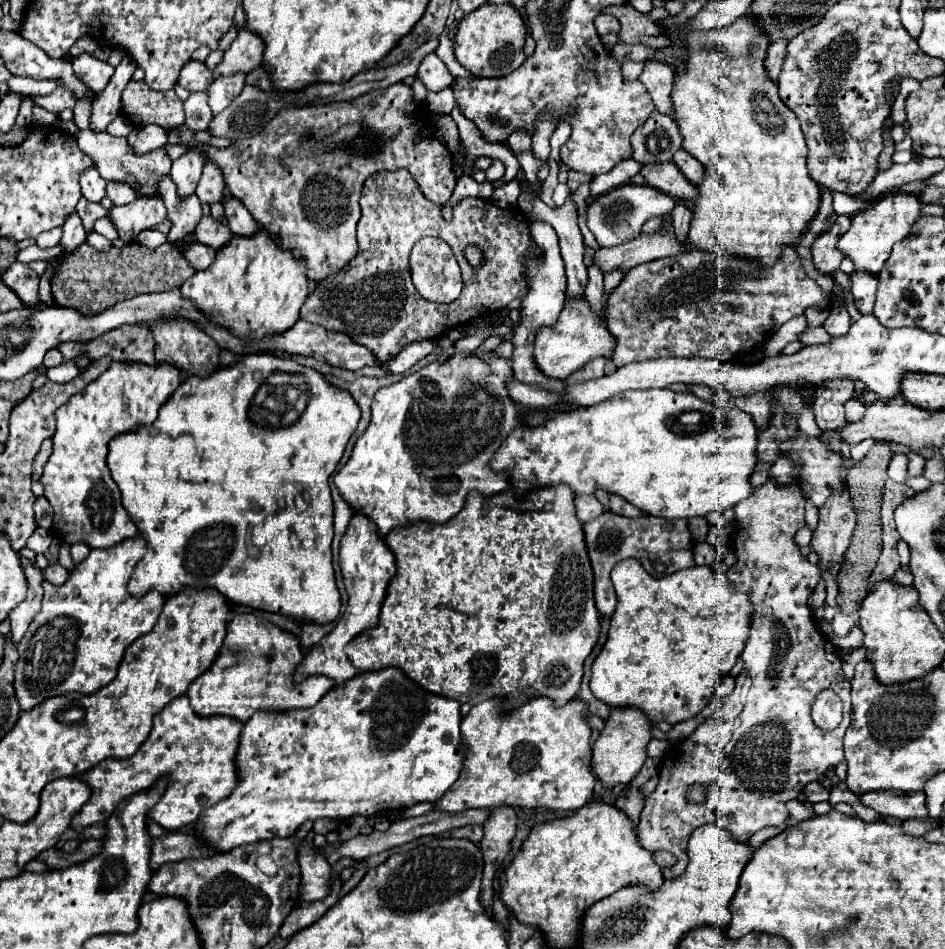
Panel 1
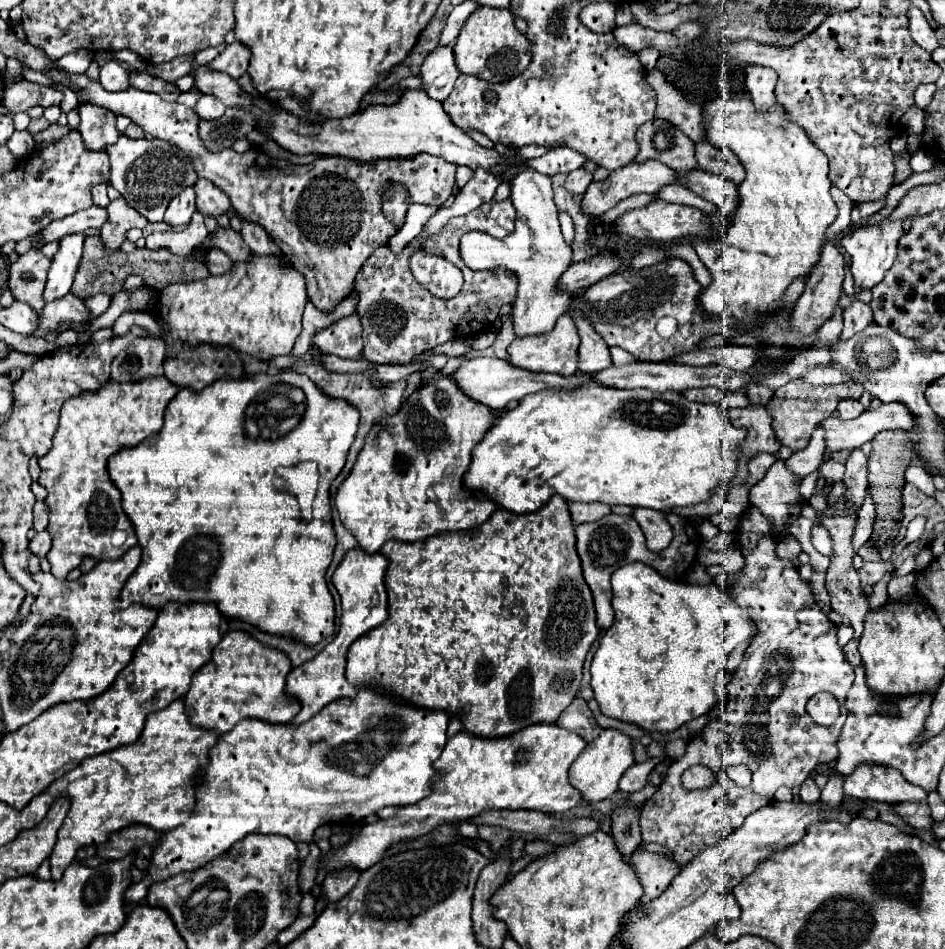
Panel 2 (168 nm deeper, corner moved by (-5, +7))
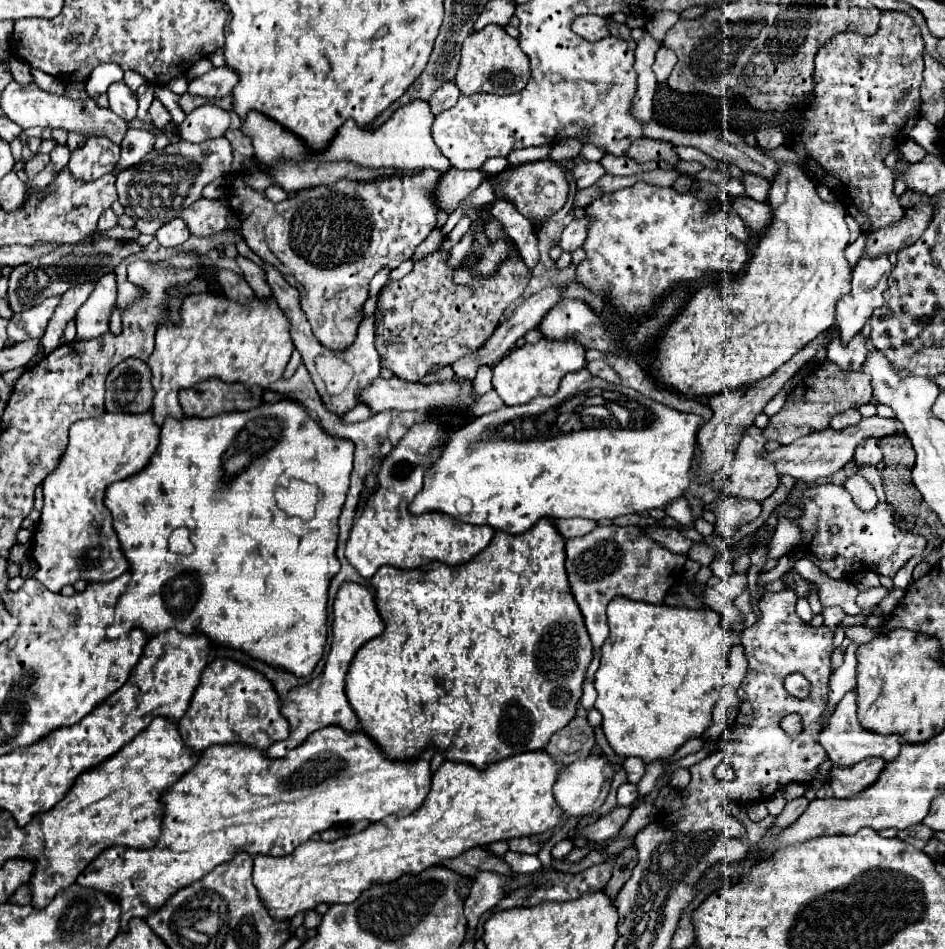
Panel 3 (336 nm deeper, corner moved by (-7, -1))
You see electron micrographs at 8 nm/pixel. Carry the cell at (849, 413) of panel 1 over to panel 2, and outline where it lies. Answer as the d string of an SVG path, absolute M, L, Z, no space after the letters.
M842 400L840 404L838 404L838 416L842 418L842 420L850 420L850 418L856 418L856 416L860 416L864 412L864 406L858 402L858 400Z

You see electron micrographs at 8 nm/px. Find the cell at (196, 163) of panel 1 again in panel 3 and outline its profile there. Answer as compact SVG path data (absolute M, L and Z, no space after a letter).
M174 218L174 220L170 220L168 224L164 224L156 232L156 238L158 238L158 242L162 246L168 246L170 248L170 246L184 244L188 240L188 234L190 234L190 230L188 230L186 222L182 218Z

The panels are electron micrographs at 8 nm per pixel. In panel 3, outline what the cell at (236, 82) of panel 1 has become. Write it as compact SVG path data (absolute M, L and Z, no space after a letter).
M198 106L182 122L182 140L204 142L208 138L224 136L230 128L230 114L218 106Z

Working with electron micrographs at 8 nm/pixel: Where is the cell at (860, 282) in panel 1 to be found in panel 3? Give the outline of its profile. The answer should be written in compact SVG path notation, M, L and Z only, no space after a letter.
M860 332L848 344L842 344L842 340L834 338L826 348L828 360L836 362L842 370L858 370L862 366L862 360L866 360L866 344L868 340Z

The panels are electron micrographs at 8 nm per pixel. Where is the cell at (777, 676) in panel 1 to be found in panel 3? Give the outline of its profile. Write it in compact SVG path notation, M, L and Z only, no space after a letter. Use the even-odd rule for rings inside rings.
M792 588L780 592L766 592L760 600L762 618L758 624L744 628L742 646L748 658L748 672L742 680L742 690L746 698L740 702L738 716L734 722L734 734L738 738L726 740L720 748L712 750L704 760L690 766L692 780L680 790L682 806L662 816L662 826L670 832L700 834L700 832L722 832L732 838L744 838L746 826L728 816L726 800L734 802L758 802L770 798L782 786L790 782L808 784L818 766L828 760L828 754L818 742L818 736L826 728L828 720L822 720L828 710L828 684L834 674L832 670L832 650L834 634L830 628L814 628L796 614L796 592ZM792 672L804 674L810 682L810 696L794 698L784 688L784 678ZM786 714L800 714L804 724L804 734L798 738L778 736L778 722ZM722 762L730 762L736 770L734 782L720 782L714 776L714 768Z

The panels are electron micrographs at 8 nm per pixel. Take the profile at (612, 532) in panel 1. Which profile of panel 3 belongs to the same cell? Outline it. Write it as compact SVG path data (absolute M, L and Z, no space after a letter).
M598 526L594 532L566 542L566 572L574 598L584 614L584 622L598 650L608 638L606 606L614 596L662 604L668 590L682 580L686 554L674 554L658 544L650 544L648 536L638 526Z

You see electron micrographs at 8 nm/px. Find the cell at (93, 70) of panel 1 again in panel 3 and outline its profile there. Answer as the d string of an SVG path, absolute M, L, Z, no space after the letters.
M122 80L110 84L106 94L108 94L108 100L110 100L110 110L114 114L118 114L124 120L134 120L136 118L136 110L138 110L136 94Z

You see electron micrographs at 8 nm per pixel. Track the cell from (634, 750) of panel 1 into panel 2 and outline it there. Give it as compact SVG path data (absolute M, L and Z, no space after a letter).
M602 730L602 734L586 744L586 748L580 752L580 756L572 762L570 768L570 784L580 792L582 800L592 804L608 798L618 790L618 780L622 774L634 764L634 754L630 746L630 738L618 730Z

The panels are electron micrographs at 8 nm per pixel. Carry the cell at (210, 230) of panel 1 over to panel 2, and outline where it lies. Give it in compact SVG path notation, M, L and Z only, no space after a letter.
M220 228L218 232L210 234L210 240L222 250L226 252L234 262L248 262L250 260L250 250L248 250L248 244L244 244L242 236L238 232L234 232L232 228L224 230Z

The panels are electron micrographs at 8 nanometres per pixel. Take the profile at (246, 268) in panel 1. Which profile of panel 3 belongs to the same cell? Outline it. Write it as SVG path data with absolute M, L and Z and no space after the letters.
M196 294L196 296L186 296L178 308L178 316L180 320L176 324L172 322L160 322L158 330L156 330L156 348L148 360L152 372L154 372L154 404L152 404L152 412L154 412L154 420L156 424L162 424L166 416L172 418L180 418L182 408L178 402L178 390L182 388L194 388L198 382L216 376L220 380L242 380L248 382L250 386L258 384L260 388L268 388L272 382L280 380L284 374L284 368L290 360L290 354L294 352L294 342L290 336L290 320L288 316L278 308L278 304L274 302L274 298L258 298L254 296L254 300L240 304L234 300L228 300L226 296L220 294Z

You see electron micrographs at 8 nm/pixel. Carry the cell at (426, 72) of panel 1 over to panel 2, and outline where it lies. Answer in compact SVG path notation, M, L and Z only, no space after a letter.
M450 46L436 48L422 64L422 86L434 100L444 102L452 92L458 76L460 72L454 64L454 54Z

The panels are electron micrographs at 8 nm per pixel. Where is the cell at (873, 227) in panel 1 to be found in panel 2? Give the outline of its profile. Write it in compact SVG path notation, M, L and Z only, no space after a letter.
M888 218L882 220L878 226L862 226L856 228L852 236L846 236L840 240L840 246L844 254L850 258L850 274L854 278L854 292L862 290L872 290L892 268L896 254L898 254L898 240L904 234L902 230L902 220L890 222Z

